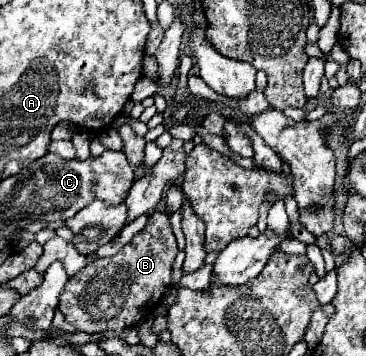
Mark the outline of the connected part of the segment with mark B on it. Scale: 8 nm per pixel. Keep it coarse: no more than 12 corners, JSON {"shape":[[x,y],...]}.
{"shape":[[169,215],[91,261],[57,309],[79,331],[145,321],[177,255]]}

